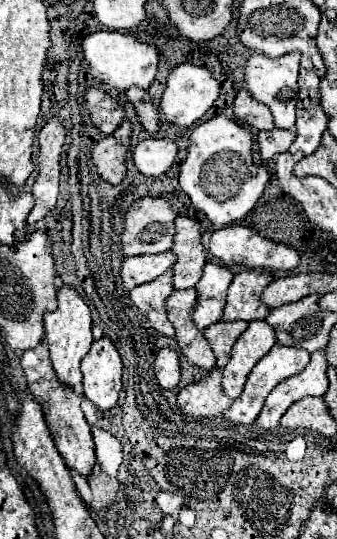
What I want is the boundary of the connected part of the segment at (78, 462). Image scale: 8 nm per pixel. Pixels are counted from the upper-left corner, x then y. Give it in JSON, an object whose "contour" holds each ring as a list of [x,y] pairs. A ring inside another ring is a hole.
{"contour":[[[40,343],[38,347],[24,351],[20,363],[22,363],[22,369],[26,373],[28,389],[32,391],[34,401],[42,405],[46,425],[50,429],[54,445],[56,445],[58,453],[62,455],[66,467],[70,471],[76,471],[82,477],[92,475],[92,467],[96,465],[96,453],[94,453],[94,441],[92,441],[92,435],[90,435],[90,427],[88,427],[84,413],[80,409],[80,397],[70,387],[62,387],[58,383],[54,369],[52,369],[52,363],[48,359],[46,343]]]}

